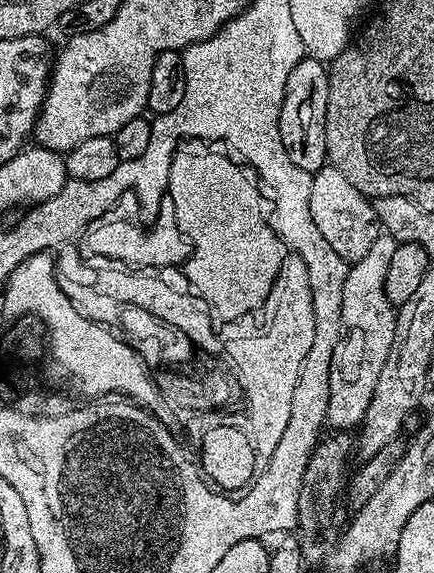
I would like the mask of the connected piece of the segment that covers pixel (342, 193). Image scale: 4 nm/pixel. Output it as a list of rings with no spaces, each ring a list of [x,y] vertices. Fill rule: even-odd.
[[[325,164],[317,173],[313,174],[312,195],[310,196],[310,210],[312,221],[316,223],[320,235],[324,235],[324,243],[340,255],[347,263],[353,263],[364,259],[372,248],[372,243],[380,235],[378,216],[374,210],[371,198],[365,197],[352,182],[332,164]]]

